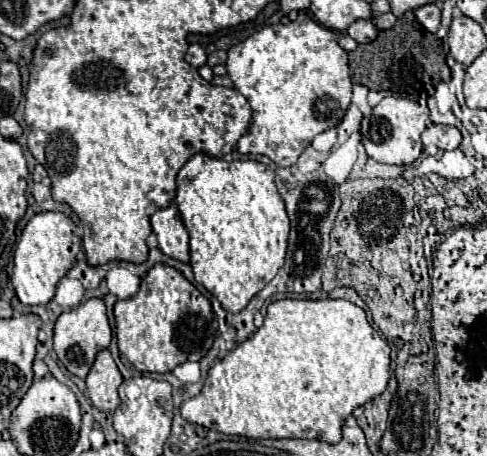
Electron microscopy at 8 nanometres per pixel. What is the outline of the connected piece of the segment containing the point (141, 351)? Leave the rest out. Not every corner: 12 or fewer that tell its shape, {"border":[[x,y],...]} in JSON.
{"border":[[154,264],[114,306],[120,356],[140,372],[202,360],[210,300]]}

